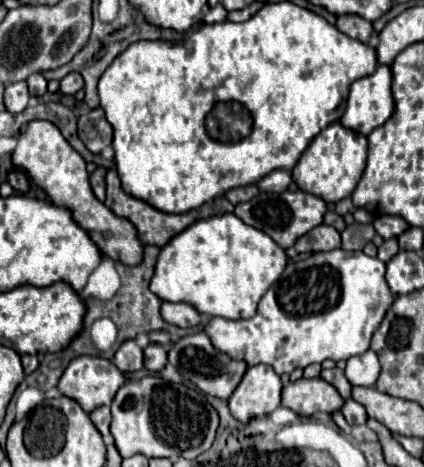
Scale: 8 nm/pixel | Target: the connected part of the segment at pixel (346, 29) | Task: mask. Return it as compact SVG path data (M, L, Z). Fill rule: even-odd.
M339 16L337 18L337 30L343 34L367 44L369 38L375 34L373 24L369 20L363 20L361 16Z

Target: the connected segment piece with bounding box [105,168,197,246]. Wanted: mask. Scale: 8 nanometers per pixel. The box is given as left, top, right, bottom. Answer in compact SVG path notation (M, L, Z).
M113 168L107 172L107 200L105 200L105 206L109 206L117 216L127 218L135 226L137 236L139 236L139 240L143 244L155 244L155 246L165 246L175 234L179 234L191 222L197 220L197 212L195 210L185 212L185 214L167 214L167 212L159 212L159 210L151 208L143 200L137 200L133 196L129 196L127 192L123 192L121 182L119 182L119 176L117 176L117 170L113 170Z

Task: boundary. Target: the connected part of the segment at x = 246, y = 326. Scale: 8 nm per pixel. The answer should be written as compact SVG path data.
M329 250L313 254L307 260L299 260L287 264L279 280L265 292L259 302L257 314L247 320L227 320L227 318L211 318L205 326L207 336L215 348L233 360L243 360L247 366L267 364L281 374L291 374L295 368L305 368L313 362L323 360L349 360L351 356L359 356L369 350L371 336L379 322L383 320L387 308L393 302L393 294L385 282L385 264L379 258L365 256L363 252L347 252L347 250Z

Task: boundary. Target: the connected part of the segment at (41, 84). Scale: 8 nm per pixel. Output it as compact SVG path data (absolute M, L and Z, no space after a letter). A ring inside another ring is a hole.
M35 72L27 78L27 84L29 84L29 94L31 96L43 96L47 92L47 80L43 78L43 74Z

